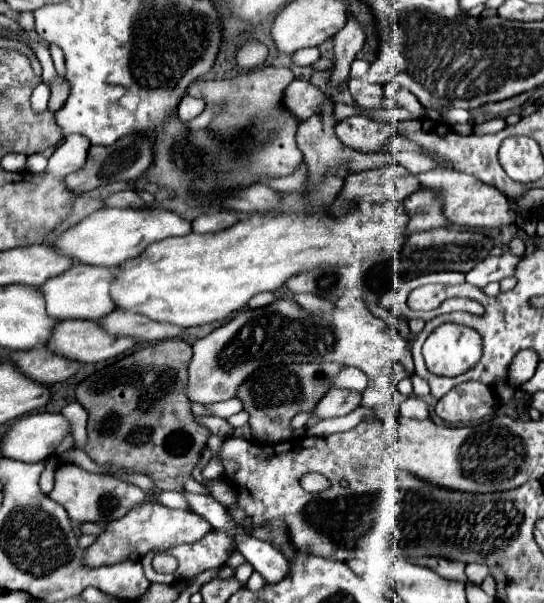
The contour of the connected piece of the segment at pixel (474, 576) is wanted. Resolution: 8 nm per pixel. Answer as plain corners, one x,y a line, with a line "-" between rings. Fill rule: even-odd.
470,564
470,566
466,566
466,578
468,578
468,582
480,586
482,580
484,580
484,576
486,576
486,566
484,564
-
470,566
474,566
474,568
470,570

